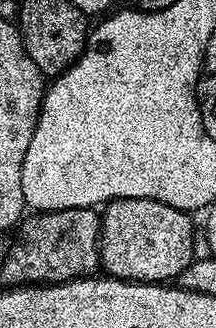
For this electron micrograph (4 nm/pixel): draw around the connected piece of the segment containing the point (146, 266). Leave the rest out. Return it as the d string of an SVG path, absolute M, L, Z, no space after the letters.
M119 198L117 202L107 203L100 214L100 264L103 273L110 278L121 278L123 282L171 283L194 261L192 218L191 213L149 198Z

